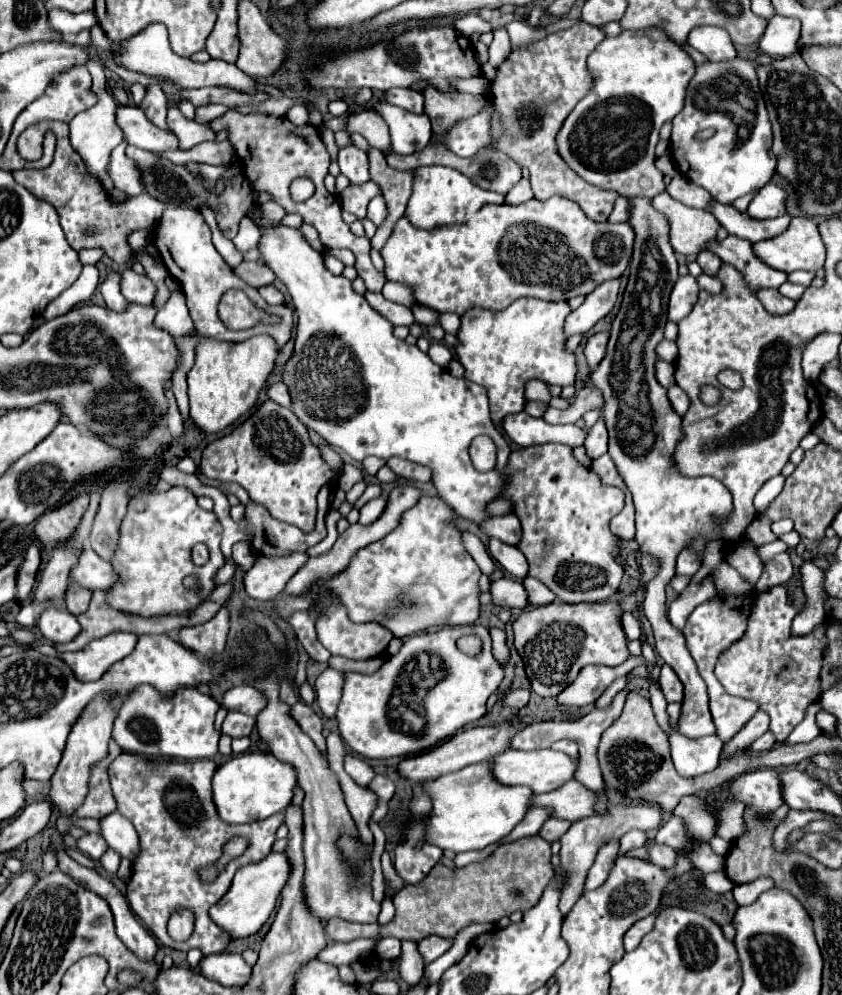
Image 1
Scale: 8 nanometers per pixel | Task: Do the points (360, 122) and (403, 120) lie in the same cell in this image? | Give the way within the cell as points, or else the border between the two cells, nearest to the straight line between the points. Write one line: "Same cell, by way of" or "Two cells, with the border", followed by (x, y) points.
Two cells, with the border (375, 109), (375, 111), (386, 121), (386, 124), (388, 125), (391, 140), (390, 150)

